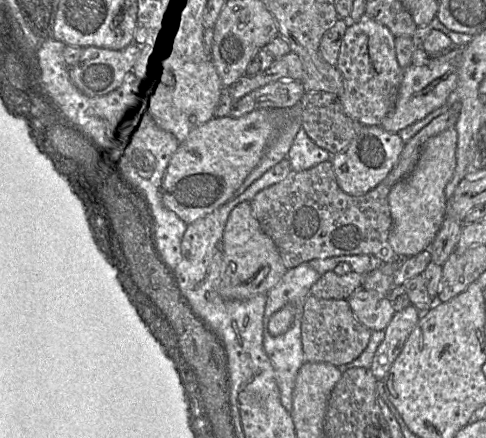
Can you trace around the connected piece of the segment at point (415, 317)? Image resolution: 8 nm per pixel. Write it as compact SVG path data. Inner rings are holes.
M412 304L395 312L384 329L385 337L377 347L370 370L377 380L382 380L400 354L409 334L421 317L421 312Z

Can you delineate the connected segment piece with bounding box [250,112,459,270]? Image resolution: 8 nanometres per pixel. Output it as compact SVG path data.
M443 113L420 130L404 144L388 175L364 195L352 196L339 188L330 160L307 170L291 171L282 181L258 192L250 201L252 212L275 243L287 270L313 259L343 255L373 255L383 263L405 259L397 256L388 241L392 227L389 191L412 172L425 142L454 127L458 115Z

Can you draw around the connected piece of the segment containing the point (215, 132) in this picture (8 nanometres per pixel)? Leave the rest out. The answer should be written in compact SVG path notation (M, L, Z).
M258 109L240 117L213 117L190 131L172 155L161 184L163 205L187 225L211 213L234 197L248 174L258 165L267 149L289 124L294 109Z

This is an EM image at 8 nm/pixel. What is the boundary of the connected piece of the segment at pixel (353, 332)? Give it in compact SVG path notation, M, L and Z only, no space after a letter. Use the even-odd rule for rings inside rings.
M310 294L301 307L301 342L305 362L335 366L351 363L366 348L371 333L356 318L346 299L319 299Z

